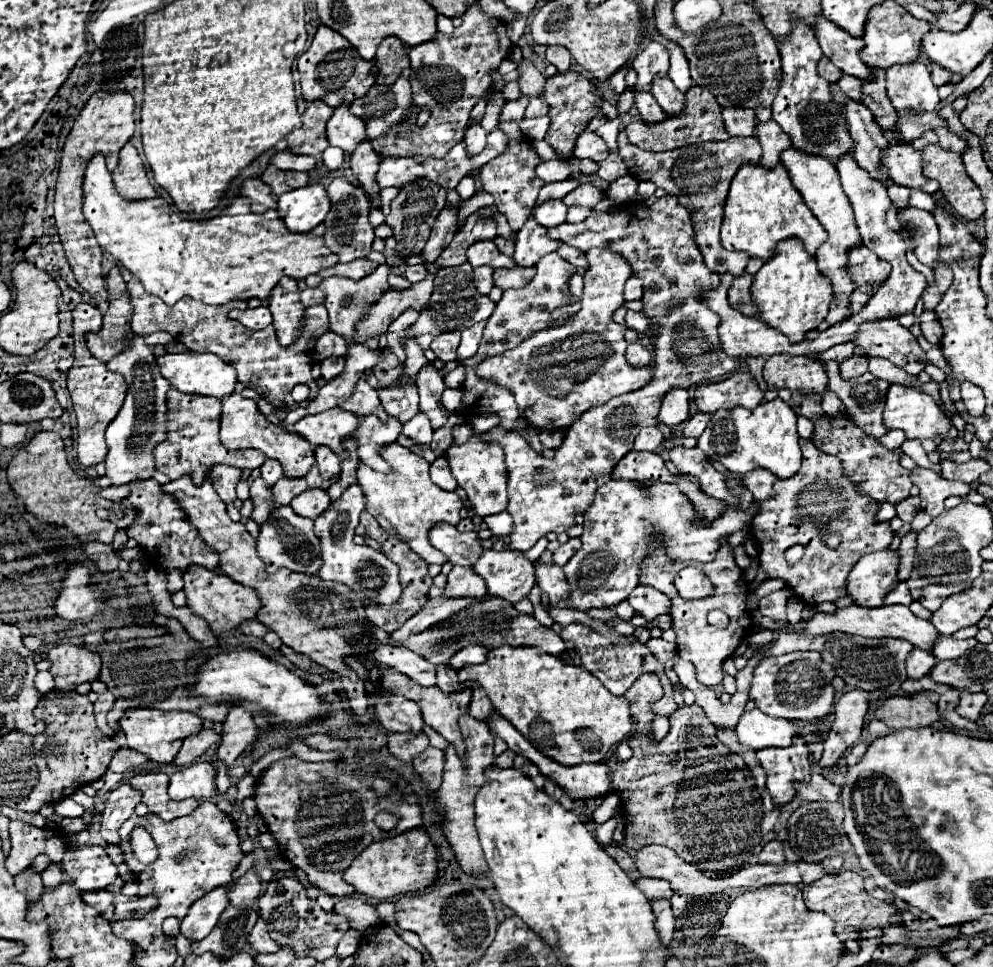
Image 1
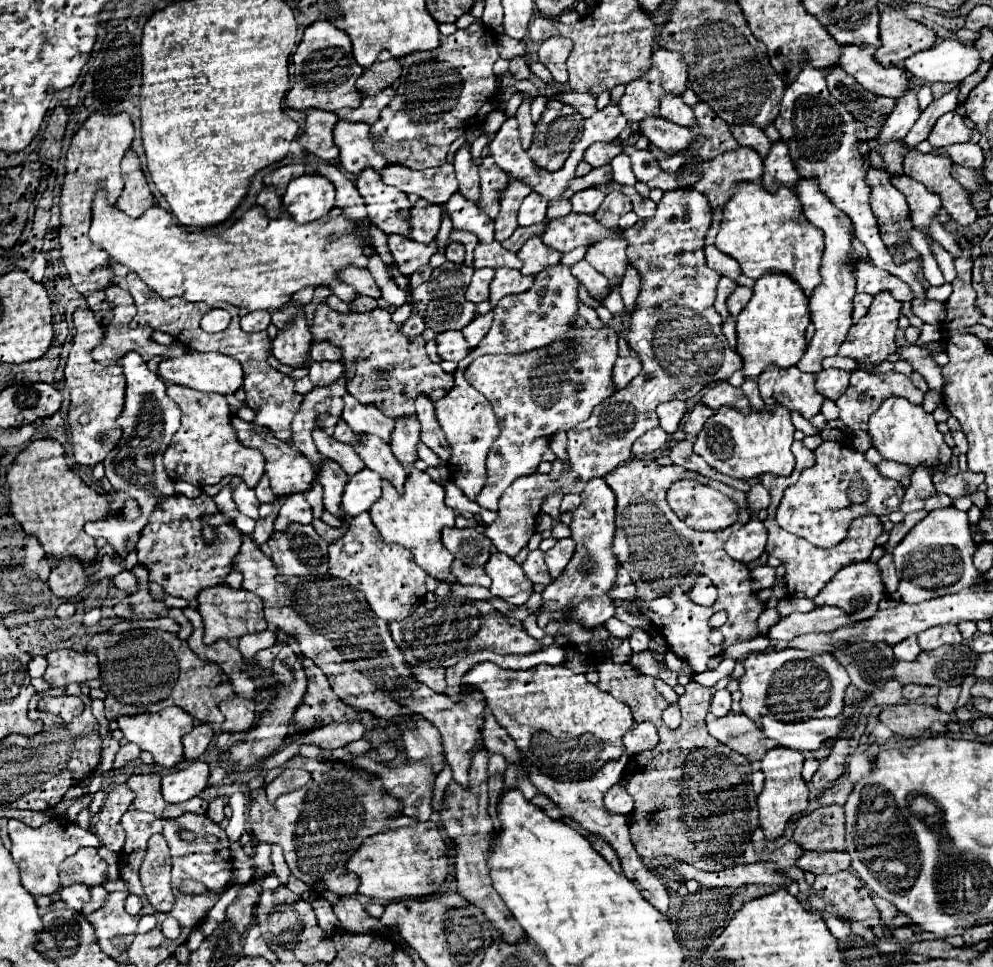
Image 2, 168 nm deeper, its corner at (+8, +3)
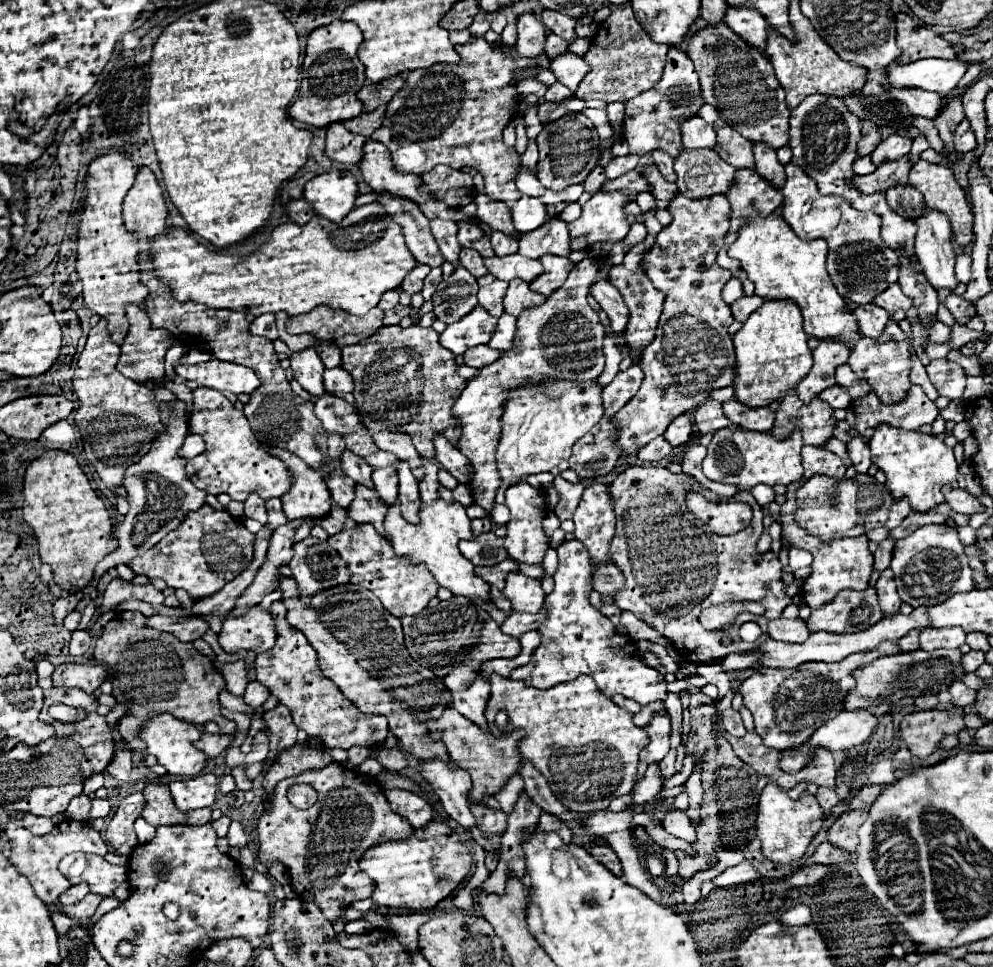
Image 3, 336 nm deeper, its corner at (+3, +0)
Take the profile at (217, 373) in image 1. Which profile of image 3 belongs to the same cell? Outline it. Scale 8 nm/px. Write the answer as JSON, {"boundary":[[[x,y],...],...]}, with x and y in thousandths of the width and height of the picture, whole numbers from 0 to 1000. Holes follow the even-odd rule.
{"boundary":[[[216,369],[195,377],[180,375],[176,377],[176,386],[185,392],[198,394],[204,400],[212,400],[219,404],[235,404],[239,408],[255,406],[263,398],[255,382],[239,375],[221,373]]]}

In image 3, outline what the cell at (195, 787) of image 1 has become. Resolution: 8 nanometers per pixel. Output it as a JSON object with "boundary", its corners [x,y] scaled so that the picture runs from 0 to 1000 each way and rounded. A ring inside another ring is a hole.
{"boundary":[[[198,801],[194,806],[174,808],[172,820],[180,839],[188,841],[202,835],[215,835],[219,822],[219,804],[217,801]]]}

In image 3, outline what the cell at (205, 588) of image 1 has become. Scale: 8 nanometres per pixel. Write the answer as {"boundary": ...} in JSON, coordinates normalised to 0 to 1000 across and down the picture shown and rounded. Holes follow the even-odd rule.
{"boundary":[[[261,626],[253,628],[245,638],[231,636],[225,644],[225,653],[221,655],[221,665],[229,675],[267,675],[277,667],[275,638]]]}

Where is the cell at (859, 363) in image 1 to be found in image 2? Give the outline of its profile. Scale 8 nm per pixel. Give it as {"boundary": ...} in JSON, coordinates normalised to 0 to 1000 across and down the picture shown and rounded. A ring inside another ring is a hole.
{"boundary":[[[834,381],[822,387],[822,403],[836,414],[844,414],[846,407],[850,407],[850,403],[854,401],[854,393],[856,393],[856,385],[852,383],[844,383],[844,381]]]}

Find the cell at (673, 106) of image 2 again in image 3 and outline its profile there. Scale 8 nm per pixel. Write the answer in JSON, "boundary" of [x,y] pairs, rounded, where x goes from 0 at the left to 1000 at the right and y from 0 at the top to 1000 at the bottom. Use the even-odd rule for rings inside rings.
{"boundary":[[[696,121],[686,127],[688,152],[690,154],[720,154],[722,140],[716,129],[712,129],[706,121]]]}

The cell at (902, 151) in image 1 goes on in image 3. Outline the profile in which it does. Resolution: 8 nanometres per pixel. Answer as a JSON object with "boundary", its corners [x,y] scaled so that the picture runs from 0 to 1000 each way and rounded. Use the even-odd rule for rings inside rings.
{"boundary":[[[934,218],[923,231],[923,247],[921,247],[921,260],[925,266],[925,272],[930,276],[932,289],[936,295],[946,299],[962,299],[962,260],[960,260],[960,241],[956,235],[956,226],[944,218]]]}

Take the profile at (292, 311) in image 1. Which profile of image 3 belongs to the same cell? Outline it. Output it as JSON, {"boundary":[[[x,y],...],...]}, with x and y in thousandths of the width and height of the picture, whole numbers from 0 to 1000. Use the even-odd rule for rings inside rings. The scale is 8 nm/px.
{"boundary":[[[307,361],[307,363],[295,365],[293,367],[293,382],[295,382],[297,392],[303,396],[303,400],[307,404],[311,404],[317,411],[327,408],[327,400],[325,400],[327,377],[323,375],[317,361]]]}

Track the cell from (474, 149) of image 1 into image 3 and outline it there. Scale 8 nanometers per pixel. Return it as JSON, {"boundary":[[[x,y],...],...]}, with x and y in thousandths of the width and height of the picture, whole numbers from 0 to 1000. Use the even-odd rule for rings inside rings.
{"boundary":[[[478,202],[478,210],[480,210],[482,229],[490,231],[496,239],[505,239],[509,243],[519,243],[521,247],[525,245],[525,241],[517,235],[513,214],[509,210],[498,210],[490,202]]]}

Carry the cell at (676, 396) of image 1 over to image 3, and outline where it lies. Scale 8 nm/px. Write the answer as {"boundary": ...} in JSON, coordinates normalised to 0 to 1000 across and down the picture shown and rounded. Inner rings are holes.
{"boundary":[[[690,427],[690,429],[684,429],[682,433],[678,433],[678,437],[672,442],[668,452],[674,454],[674,458],[678,462],[682,462],[682,460],[690,460],[696,454],[696,450],[698,450],[698,440],[696,440],[694,429]]]}

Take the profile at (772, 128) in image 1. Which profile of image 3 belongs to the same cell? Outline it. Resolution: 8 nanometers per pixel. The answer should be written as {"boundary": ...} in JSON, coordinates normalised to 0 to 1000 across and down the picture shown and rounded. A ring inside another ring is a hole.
{"boundary":[[[795,169],[791,171],[791,179],[793,179],[793,189],[789,193],[789,216],[787,222],[789,226],[795,231],[795,235],[807,245],[807,247],[831,247],[835,253],[835,264],[833,264],[833,280],[839,289],[839,295],[843,297],[845,305],[861,315],[873,315],[877,313],[887,301],[891,301],[893,297],[897,297],[899,293],[903,293],[905,289],[905,264],[893,255],[893,251],[889,251],[887,247],[887,224],[883,220],[867,220],[863,216],[859,216],[859,212],[843,202],[827,202],[823,195],[821,185],[817,185],[811,177],[807,177],[807,173]]]}

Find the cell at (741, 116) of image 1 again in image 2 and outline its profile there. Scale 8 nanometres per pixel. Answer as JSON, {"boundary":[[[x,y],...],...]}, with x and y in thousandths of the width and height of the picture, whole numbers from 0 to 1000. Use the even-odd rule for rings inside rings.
{"boundary":[[[739,128],[737,132],[737,141],[743,145],[745,151],[755,151],[761,157],[765,157],[765,161],[769,163],[769,157],[773,157],[773,149],[775,145],[771,143],[771,139],[759,130],[759,128]]]}

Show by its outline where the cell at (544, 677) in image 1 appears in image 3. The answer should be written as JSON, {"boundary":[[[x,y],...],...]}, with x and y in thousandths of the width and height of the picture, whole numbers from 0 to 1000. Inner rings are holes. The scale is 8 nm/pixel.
{"boundary":[[[494,698],[494,721],[490,729],[490,746],[496,752],[498,739],[503,735],[509,735],[513,741],[513,748],[519,754],[529,754],[531,762],[525,766],[525,781],[537,789],[545,801],[551,806],[557,822],[579,841],[601,841],[613,835],[615,824],[631,822],[641,804],[641,789],[644,789],[644,777],[654,768],[654,762],[650,754],[641,752],[635,746],[635,737],[621,731],[617,725],[609,723],[601,713],[595,700],[584,698],[579,704],[563,706],[555,713],[539,713],[531,710],[529,704],[517,704],[509,702],[505,698]]]}

